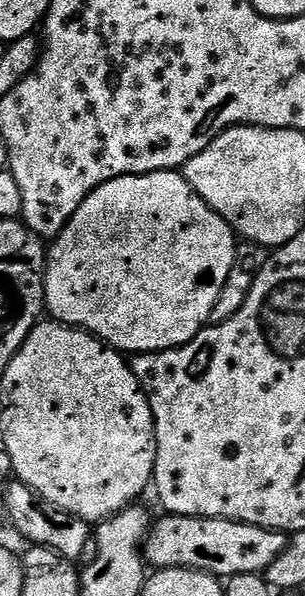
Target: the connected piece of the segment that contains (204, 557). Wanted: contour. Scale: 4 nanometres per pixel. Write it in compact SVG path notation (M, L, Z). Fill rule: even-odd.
M187 515L161 516L163 519L153 524L144 544L144 558L151 568L187 567L193 571L206 571L209 575L229 577L236 574L264 573L282 553L288 544L283 532L273 531L267 527L248 525L231 519L209 519L208 517L188 517Z

